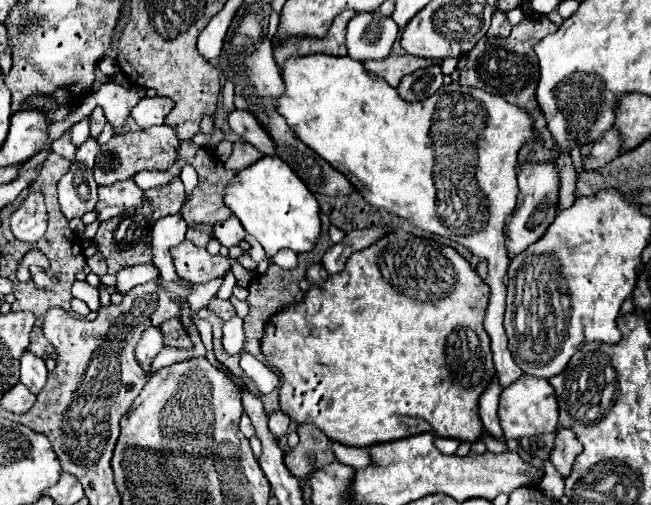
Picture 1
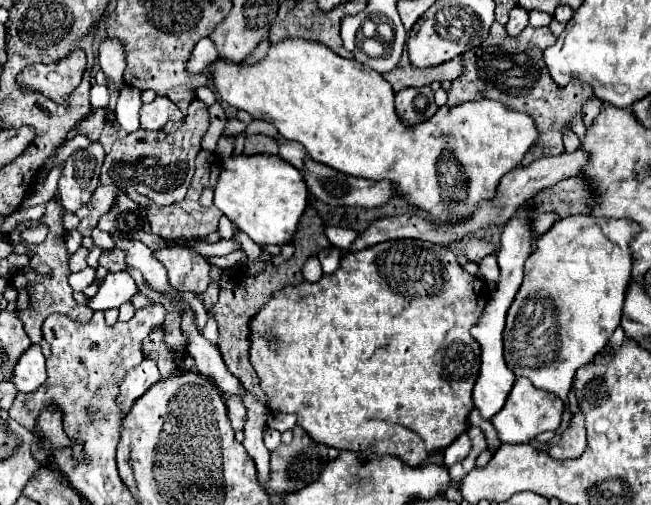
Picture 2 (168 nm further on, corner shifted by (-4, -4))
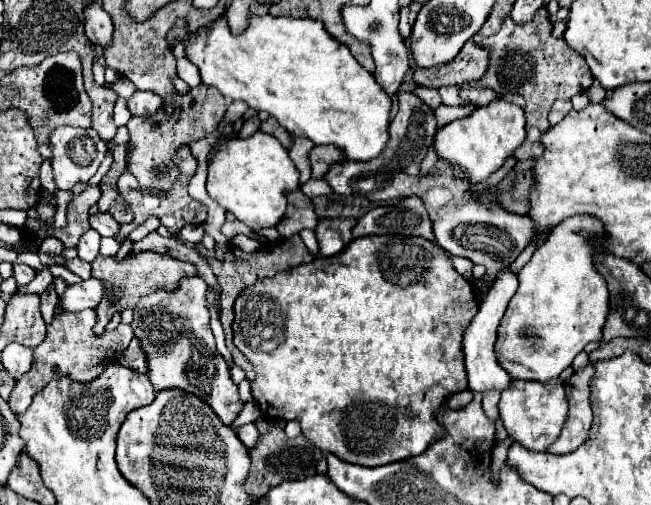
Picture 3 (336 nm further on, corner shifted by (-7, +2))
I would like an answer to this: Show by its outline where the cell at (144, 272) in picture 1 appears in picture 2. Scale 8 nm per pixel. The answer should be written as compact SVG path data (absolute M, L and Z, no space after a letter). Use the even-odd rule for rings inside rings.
M128 270L108 274L106 280L100 284L98 294L90 298L90 308L92 310L108 310L108 308L118 308L120 304L128 302L134 294L138 292L138 284L134 282L132 274Z

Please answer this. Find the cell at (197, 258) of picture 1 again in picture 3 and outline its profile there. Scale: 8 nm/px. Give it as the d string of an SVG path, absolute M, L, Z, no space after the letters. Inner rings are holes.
M139 252L137 256L131 256L127 254L125 260L115 260L115 256L97 256L93 262L91 262L91 276L93 278L99 278L101 282L105 283L106 289L108 290L108 296L110 290L120 289L123 290L123 298L119 302L109 303L108 296L103 297L98 307L95 309L97 313L97 322L93 331L96 335L101 335L105 326L110 322L113 315L131 306L135 306L135 300L141 298L143 294L151 292L151 290L157 290L157 288L163 288L163 290L175 290L175 286L179 284L179 280L183 276L197 276L197 268L189 262L181 262L181 260L175 260L167 254L157 254L157 252ZM109 306L109 308L107 308ZM113 306L113 308L111 308Z

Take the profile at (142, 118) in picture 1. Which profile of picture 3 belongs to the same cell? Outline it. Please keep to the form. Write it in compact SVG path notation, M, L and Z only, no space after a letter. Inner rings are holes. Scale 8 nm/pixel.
M135 90L133 96L127 100L127 108L131 110L133 116L143 116L143 114L151 114L155 110L159 110L161 106L161 96L155 92L141 92Z

